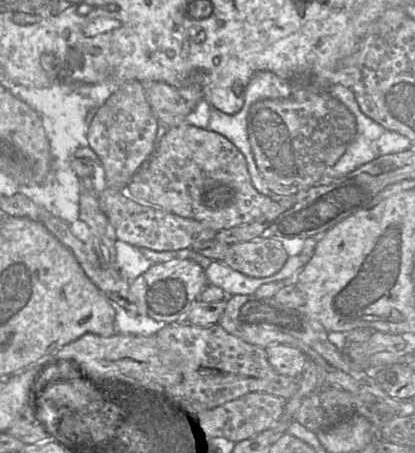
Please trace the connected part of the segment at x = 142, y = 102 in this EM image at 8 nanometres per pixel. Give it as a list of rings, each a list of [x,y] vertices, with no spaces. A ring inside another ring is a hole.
[[[138,81],[120,85],[99,108],[88,128],[89,146],[100,158],[107,187],[125,190],[128,183],[153,153],[159,121]]]

